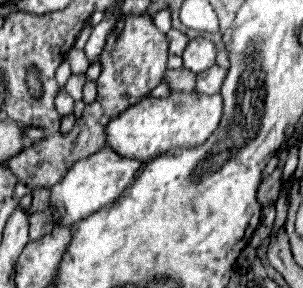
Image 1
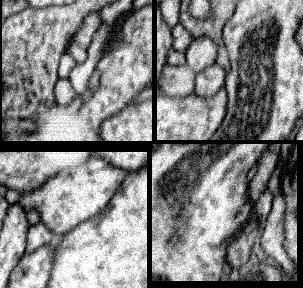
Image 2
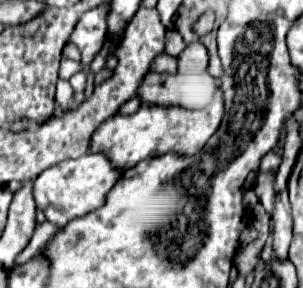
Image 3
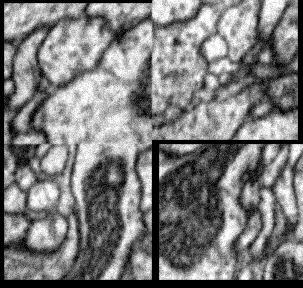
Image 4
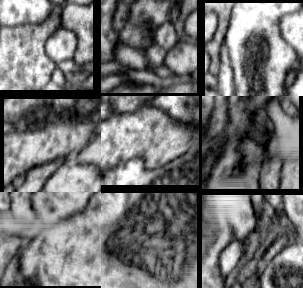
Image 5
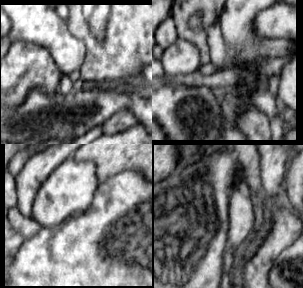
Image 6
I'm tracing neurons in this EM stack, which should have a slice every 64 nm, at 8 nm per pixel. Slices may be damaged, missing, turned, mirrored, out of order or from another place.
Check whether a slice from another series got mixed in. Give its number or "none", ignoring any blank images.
none

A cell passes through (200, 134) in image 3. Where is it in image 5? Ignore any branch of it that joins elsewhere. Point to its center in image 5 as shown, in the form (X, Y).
(151, 134)

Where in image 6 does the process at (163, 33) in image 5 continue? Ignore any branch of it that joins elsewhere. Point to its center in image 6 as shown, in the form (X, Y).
(166, 34)

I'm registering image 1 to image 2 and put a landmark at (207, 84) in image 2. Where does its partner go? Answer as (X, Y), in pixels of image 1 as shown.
(202, 88)

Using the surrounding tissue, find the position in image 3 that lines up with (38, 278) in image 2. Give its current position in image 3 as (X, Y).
(43, 271)

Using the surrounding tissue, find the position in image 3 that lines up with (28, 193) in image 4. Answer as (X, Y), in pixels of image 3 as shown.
(176, 58)

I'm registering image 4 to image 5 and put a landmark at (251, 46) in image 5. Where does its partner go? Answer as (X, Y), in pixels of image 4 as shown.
(100, 179)

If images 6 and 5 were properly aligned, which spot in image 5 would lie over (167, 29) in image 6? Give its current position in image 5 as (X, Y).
(169, 31)

